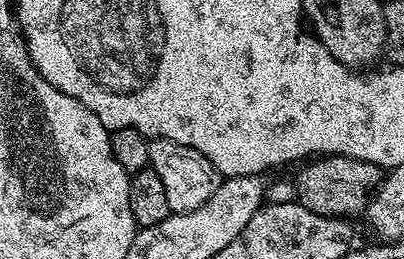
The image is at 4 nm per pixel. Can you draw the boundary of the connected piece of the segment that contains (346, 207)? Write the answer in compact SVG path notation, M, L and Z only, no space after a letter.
M322 155L310 159L301 166L298 177L293 178L298 192L297 204L304 206L321 217L341 217L354 219L368 204L372 190L381 182L384 173L377 165L367 161L354 161L350 157Z

